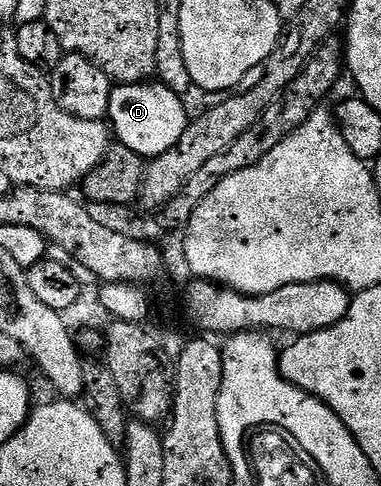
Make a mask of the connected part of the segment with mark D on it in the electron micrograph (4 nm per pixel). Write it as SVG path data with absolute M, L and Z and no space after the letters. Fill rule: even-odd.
M158 83L116 84L111 90L107 117L118 144L129 147L129 151L144 159L165 155L188 127L189 116L183 101L180 94Z

